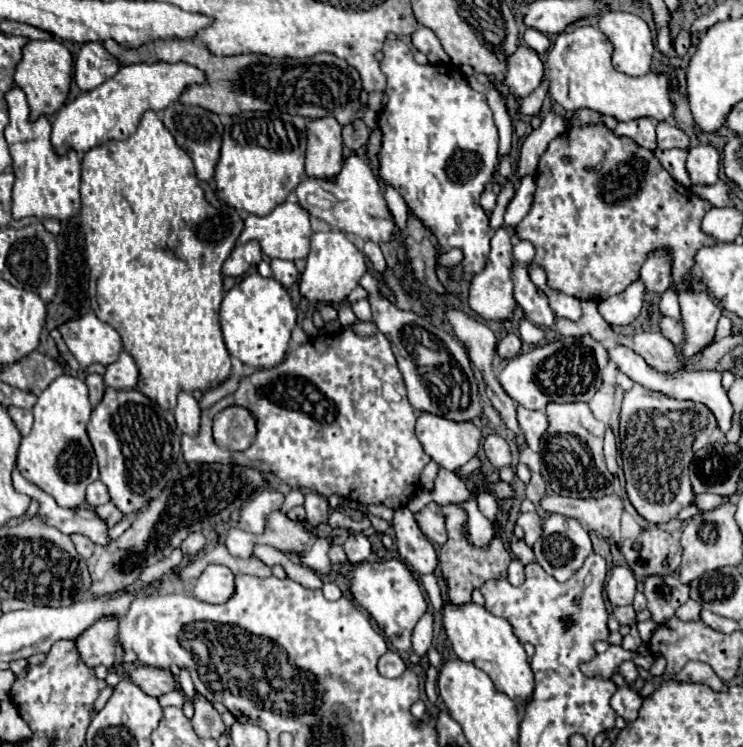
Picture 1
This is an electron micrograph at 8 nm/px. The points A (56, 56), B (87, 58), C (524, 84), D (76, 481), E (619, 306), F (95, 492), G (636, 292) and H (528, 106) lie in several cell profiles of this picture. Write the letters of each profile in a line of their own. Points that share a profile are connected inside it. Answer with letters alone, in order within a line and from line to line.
A
B
C
D
E G
F
H

